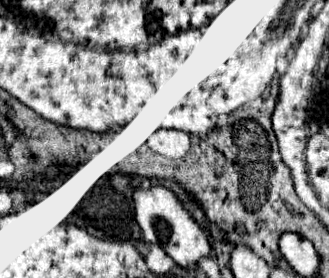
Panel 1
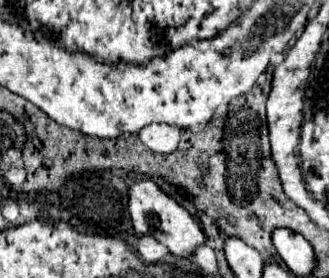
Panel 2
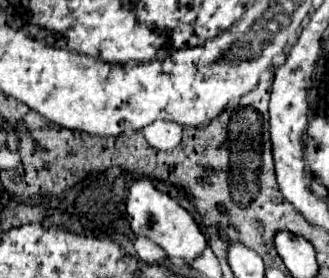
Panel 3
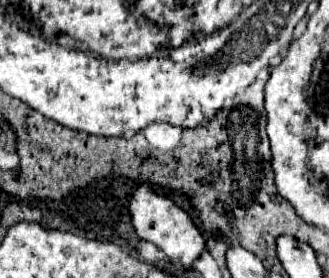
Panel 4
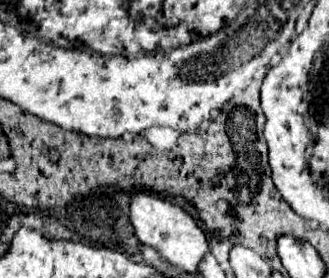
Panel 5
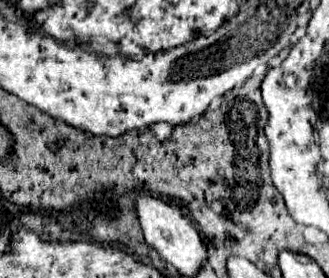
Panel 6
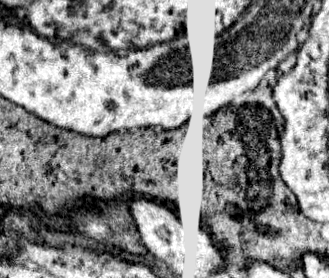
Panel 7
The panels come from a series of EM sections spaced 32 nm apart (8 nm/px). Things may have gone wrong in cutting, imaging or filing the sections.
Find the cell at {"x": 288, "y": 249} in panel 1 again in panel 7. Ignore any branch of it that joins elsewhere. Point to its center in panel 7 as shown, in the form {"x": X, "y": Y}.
{"x": 326, "y": 275}

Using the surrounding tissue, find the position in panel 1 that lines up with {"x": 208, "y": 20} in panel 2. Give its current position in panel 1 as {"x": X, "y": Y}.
{"x": 200, "y": 6}

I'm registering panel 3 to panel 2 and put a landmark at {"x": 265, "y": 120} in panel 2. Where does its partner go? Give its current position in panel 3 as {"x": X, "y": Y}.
{"x": 268, "y": 122}

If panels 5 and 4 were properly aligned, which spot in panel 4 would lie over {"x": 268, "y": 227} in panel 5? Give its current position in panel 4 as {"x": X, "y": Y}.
{"x": 268, "y": 231}

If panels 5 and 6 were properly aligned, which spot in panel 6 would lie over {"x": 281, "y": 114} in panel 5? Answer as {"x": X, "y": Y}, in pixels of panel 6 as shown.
{"x": 283, "y": 110}

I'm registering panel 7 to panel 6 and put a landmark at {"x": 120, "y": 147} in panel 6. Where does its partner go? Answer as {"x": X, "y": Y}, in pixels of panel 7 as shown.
{"x": 107, "y": 146}

